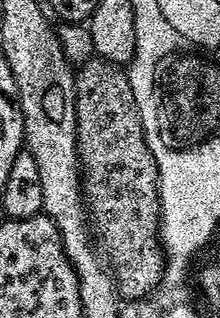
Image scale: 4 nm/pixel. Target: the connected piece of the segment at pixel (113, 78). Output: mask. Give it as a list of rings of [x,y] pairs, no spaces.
[[[93,58],[79,65],[74,75],[76,149],[80,155],[84,203],[88,206],[90,227],[95,243],[116,280],[121,297],[125,301],[140,302],[149,294],[155,293],[166,276],[166,257],[160,242],[160,172],[156,169],[156,159],[144,137],[142,118],[127,71],[109,60]]]

